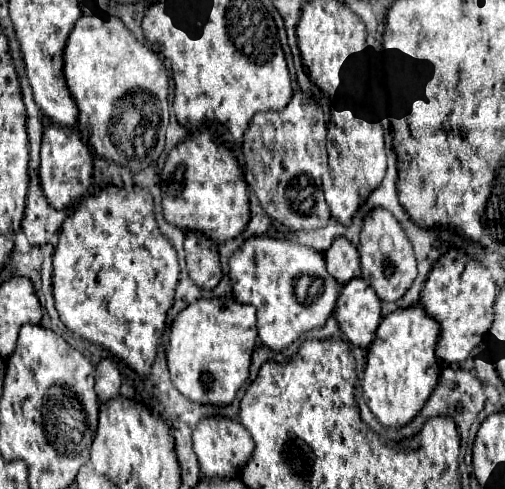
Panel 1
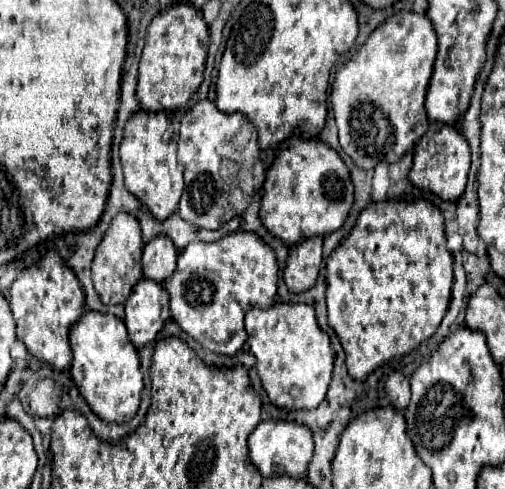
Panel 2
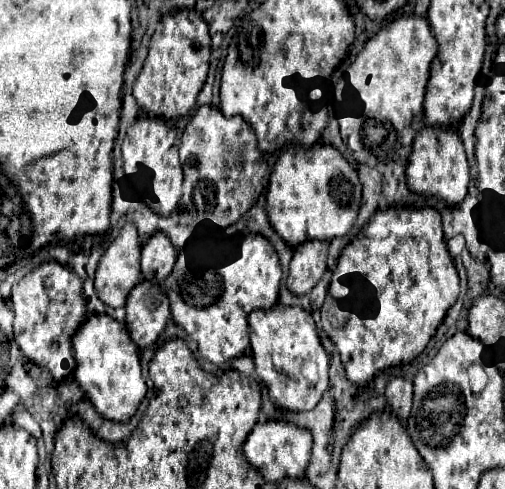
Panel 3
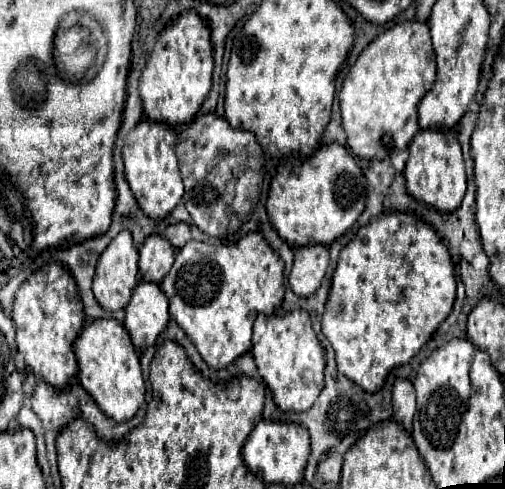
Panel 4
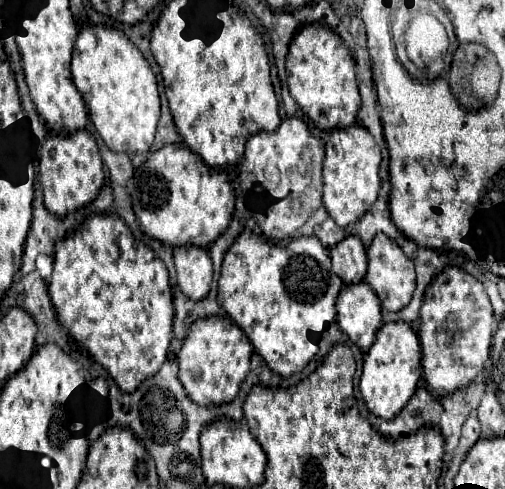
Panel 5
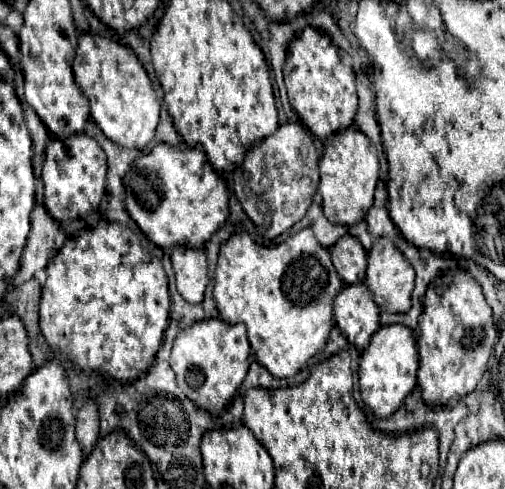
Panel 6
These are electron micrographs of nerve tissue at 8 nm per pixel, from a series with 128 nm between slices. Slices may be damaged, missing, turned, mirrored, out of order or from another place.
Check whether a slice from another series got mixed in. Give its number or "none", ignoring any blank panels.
none

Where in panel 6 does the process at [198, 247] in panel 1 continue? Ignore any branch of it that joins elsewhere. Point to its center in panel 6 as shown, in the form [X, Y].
[189, 266]

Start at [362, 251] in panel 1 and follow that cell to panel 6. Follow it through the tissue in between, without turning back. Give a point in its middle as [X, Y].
[390, 277]

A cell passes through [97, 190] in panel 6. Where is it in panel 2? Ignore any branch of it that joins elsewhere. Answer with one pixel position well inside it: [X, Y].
[441, 165]

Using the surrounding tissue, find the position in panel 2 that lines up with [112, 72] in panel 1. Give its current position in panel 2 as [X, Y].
[392, 72]

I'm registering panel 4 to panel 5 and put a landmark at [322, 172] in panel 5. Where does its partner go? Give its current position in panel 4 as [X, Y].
[182, 172]

